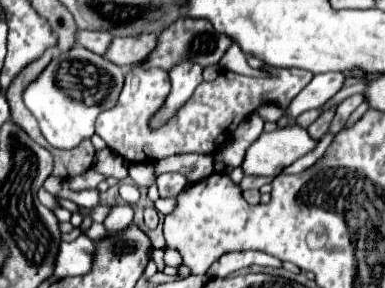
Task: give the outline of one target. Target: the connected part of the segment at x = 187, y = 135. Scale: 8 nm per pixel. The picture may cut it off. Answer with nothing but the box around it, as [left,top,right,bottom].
[96,65,314,161]

